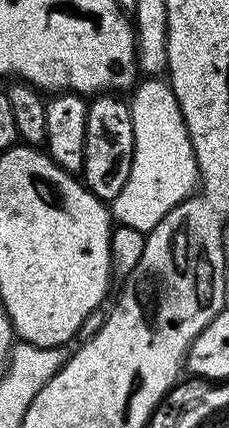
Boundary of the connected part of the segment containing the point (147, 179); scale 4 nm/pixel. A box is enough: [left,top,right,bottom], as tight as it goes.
[109,77,199,233]

